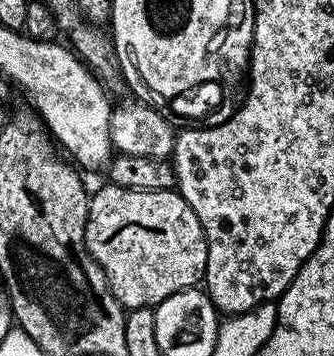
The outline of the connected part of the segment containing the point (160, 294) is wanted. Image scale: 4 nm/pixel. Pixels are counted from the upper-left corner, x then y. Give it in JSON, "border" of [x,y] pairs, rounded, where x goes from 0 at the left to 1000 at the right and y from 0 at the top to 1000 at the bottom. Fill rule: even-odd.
{"border":[[[332,514],[311,517],[293,545],[269,553],[269,590],[257,618],[257,691],[275,728],[305,753],[329,798],[335,829],[368,871],[470,862],[491,840],[554,812],[584,809],[614,781],[617,663],[587,593],[563,581],[545,545],[518,528],[479,534],[383,531]]]}

